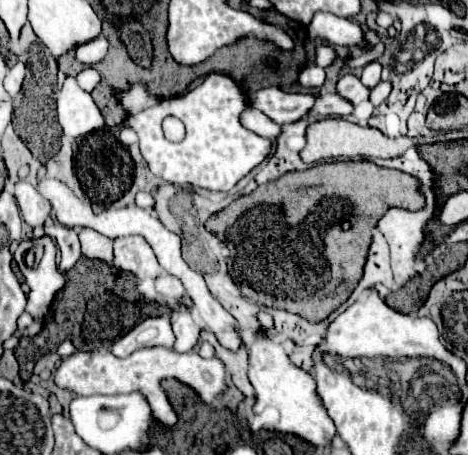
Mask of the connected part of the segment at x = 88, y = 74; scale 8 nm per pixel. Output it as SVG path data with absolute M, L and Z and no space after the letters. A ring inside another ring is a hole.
M86 67L86 69L82 69L82 71L76 75L76 81L78 81L78 85L80 85L82 89L92 91L92 87L98 83L98 73L96 73L92 67Z

